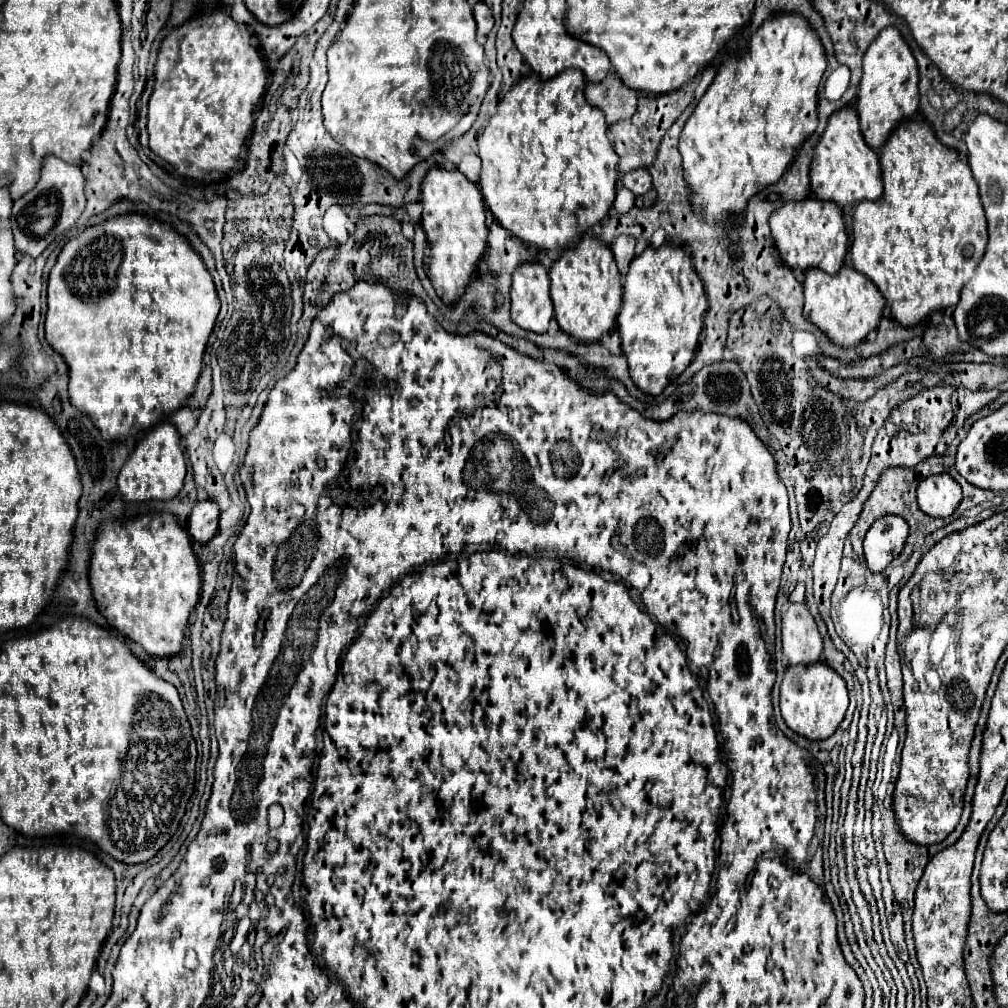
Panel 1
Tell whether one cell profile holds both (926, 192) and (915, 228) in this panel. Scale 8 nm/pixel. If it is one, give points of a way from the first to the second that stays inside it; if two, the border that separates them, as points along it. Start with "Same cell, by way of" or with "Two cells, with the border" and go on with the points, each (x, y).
Same cell, by way of (914, 196), (903, 213)

